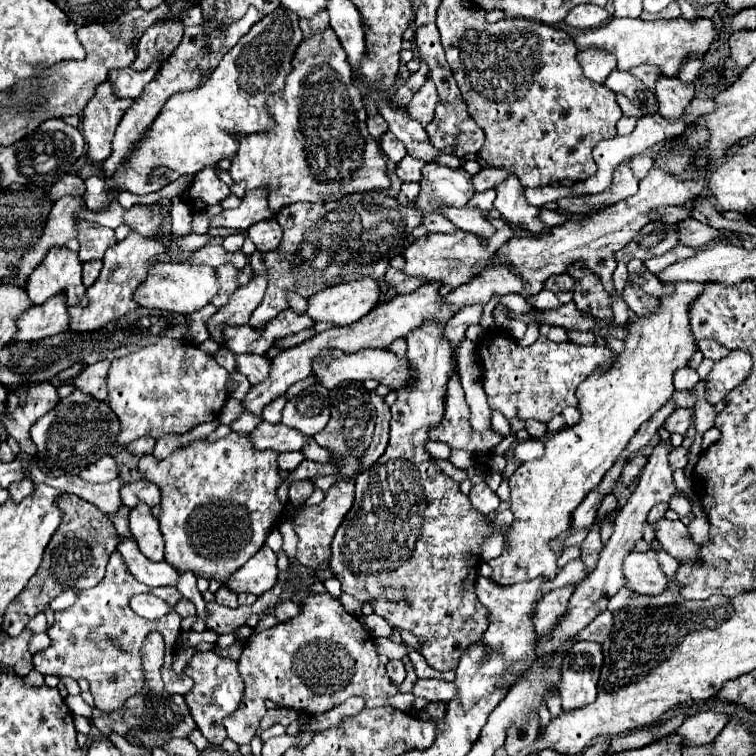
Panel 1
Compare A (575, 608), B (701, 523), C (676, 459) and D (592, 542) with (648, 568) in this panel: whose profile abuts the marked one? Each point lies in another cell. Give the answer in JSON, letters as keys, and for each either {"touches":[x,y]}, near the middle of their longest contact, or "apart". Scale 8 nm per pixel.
{"A":{"touches":[622,569]},"B":"apart","C":"apart","D":"apart"}

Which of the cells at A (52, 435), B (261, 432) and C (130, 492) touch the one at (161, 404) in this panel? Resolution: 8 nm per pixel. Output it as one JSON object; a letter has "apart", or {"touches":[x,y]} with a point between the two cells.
{"A":{"touches":[120,428]},"B":"apart","C":"apart"}

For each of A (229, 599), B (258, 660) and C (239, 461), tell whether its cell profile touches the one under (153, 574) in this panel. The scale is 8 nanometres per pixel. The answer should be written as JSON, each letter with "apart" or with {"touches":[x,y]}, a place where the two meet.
{"A":"apart","B":"apart","C":{"touches":[171,565]}}

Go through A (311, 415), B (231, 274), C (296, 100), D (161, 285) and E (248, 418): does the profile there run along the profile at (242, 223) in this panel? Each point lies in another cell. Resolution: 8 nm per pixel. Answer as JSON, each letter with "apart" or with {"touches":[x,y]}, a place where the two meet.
{"A":"apart","B":"apart","C":{"touches":[258,188]},"D":"apart","E":"apart"}

